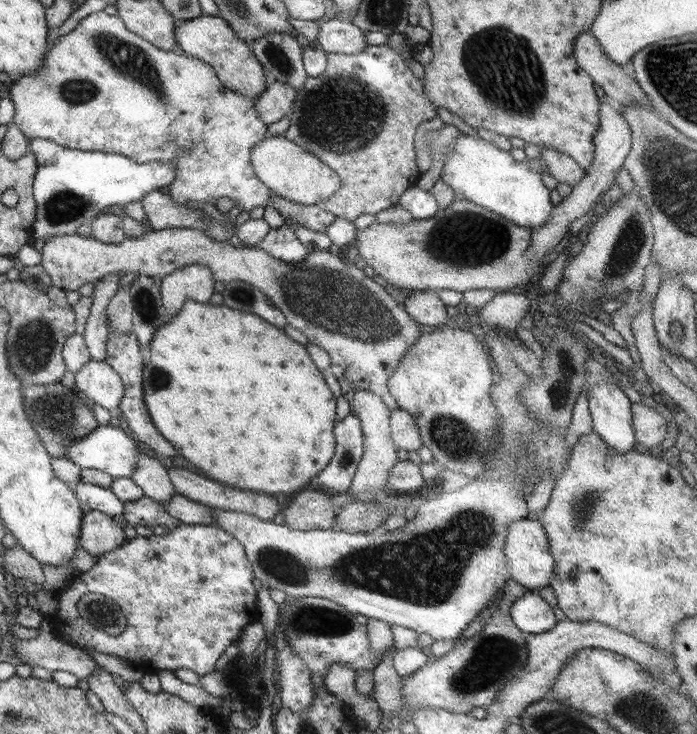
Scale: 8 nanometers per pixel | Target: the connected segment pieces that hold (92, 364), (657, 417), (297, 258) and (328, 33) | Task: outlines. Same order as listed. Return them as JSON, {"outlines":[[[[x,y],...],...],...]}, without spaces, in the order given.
{"outlines":[[[[90,360],[75,377],[77,390],[88,401],[111,412],[119,407],[125,389],[120,375],[106,362]]],[[[643,403],[631,404],[635,440],[647,447],[660,445],[668,433],[666,420],[652,407]]],[[[286,224],[280,228],[271,228],[264,239],[254,247],[264,250],[272,258],[286,264],[302,262],[310,252]]],[[[340,18],[319,24],[316,44],[327,53],[358,54],[366,43],[366,33],[351,22],[342,22]]]]}

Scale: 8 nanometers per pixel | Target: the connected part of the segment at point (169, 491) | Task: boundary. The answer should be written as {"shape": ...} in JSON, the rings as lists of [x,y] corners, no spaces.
{"shape":[[[138,450],[138,462],[130,479],[142,487],[143,494],[158,503],[168,503],[177,492],[167,468],[154,457]]]}

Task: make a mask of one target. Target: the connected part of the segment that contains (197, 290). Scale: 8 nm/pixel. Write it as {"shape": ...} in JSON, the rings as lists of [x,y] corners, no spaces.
{"shape":[[[194,263],[178,267],[160,282],[164,308],[173,318],[186,301],[209,302],[214,293],[214,284],[214,276],[208,266]]]}

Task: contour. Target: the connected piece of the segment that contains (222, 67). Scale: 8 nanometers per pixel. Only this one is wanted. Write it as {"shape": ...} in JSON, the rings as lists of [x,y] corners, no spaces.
{"shape":[[[203,14],[192,20],[176,22],[175,29],[178,50],[208,63],[215,70],[224,87],[254,99],[262,96],[266,89],[266,76],[262,64],[258,62],[258,58],[250,51],[244,40],[236,38],[234,30],[230,29],[222,18]]]}

